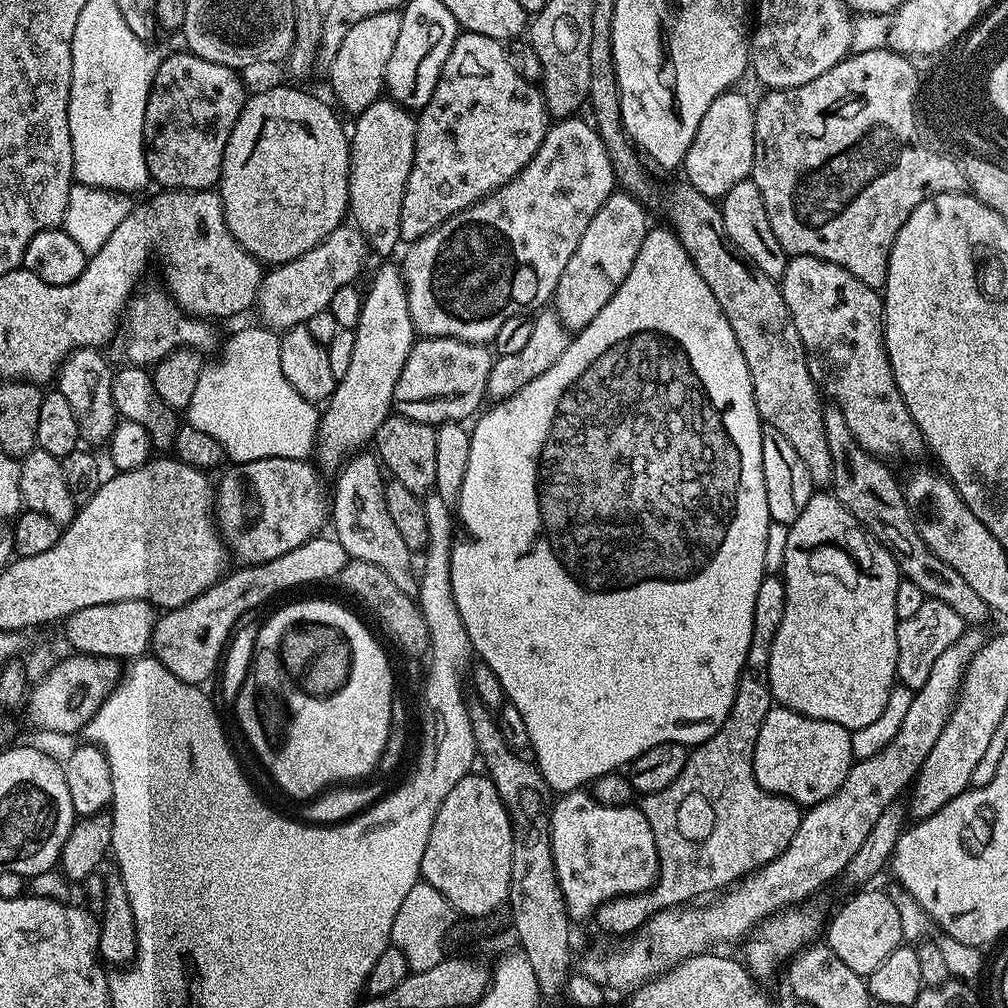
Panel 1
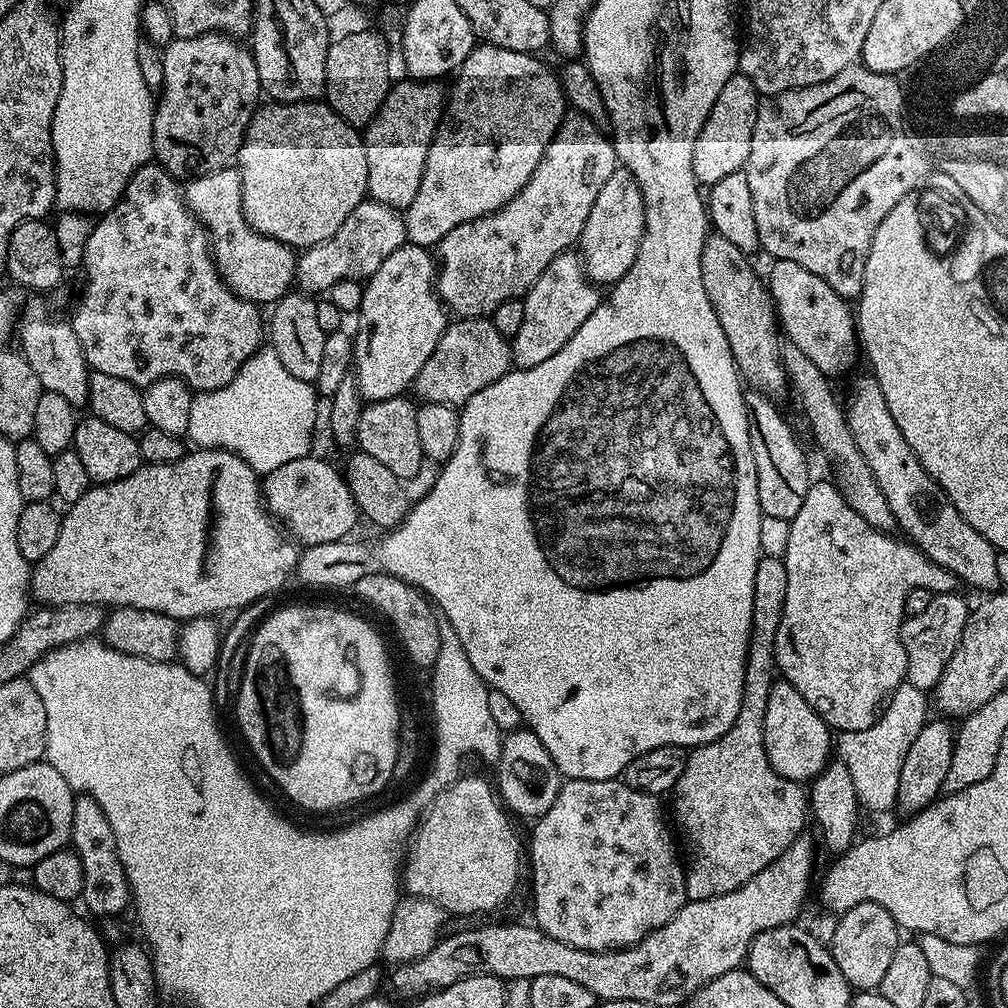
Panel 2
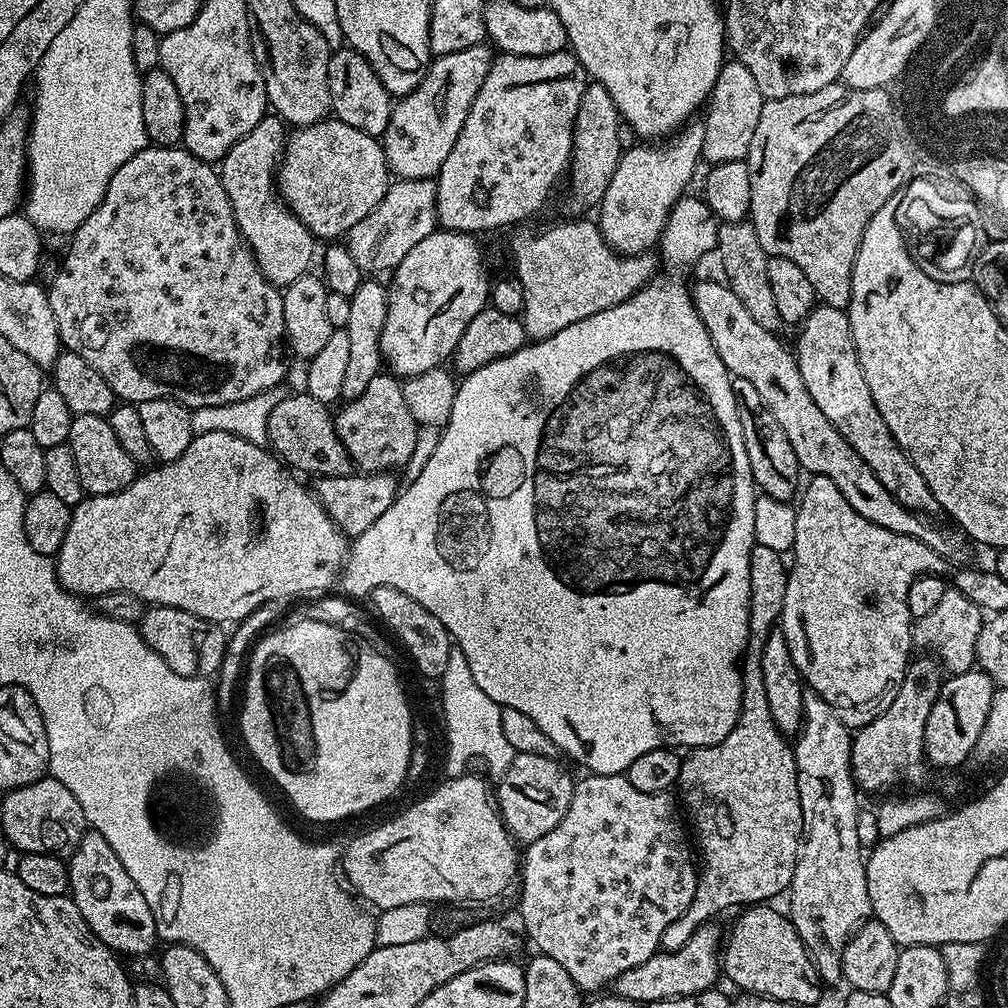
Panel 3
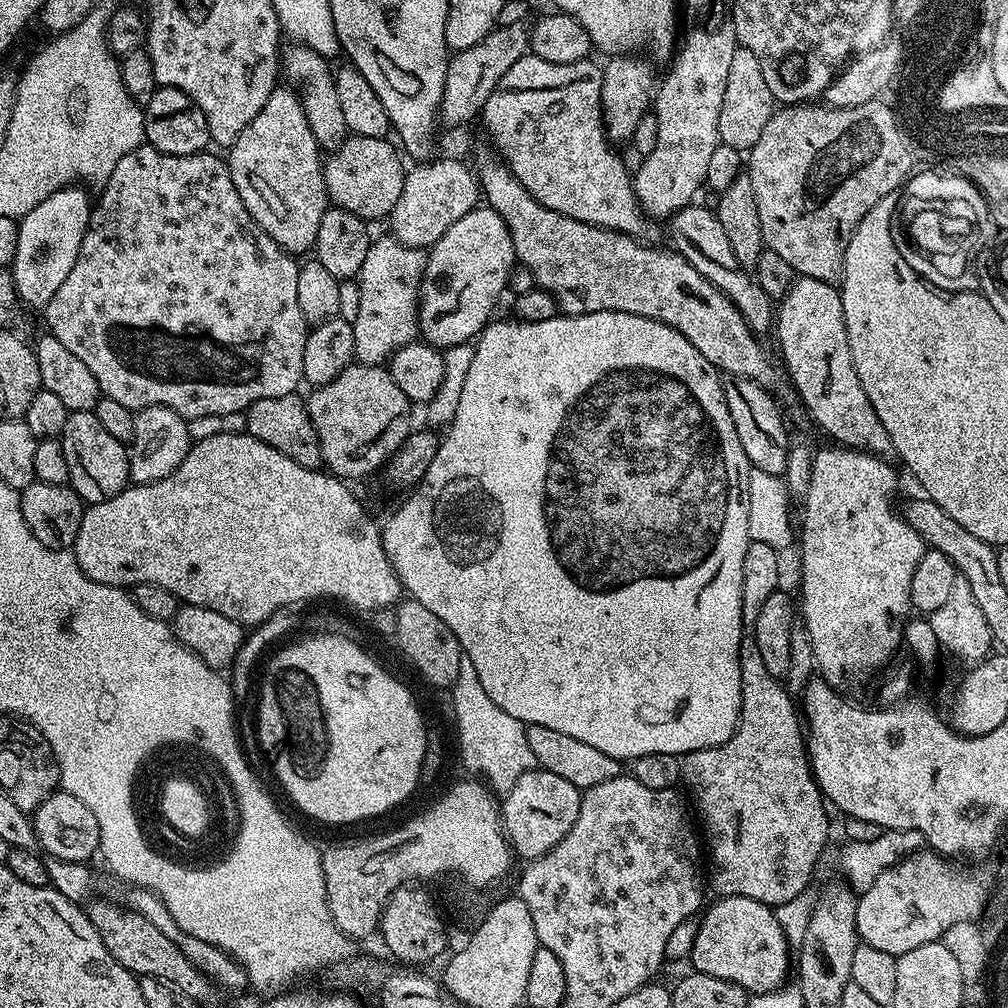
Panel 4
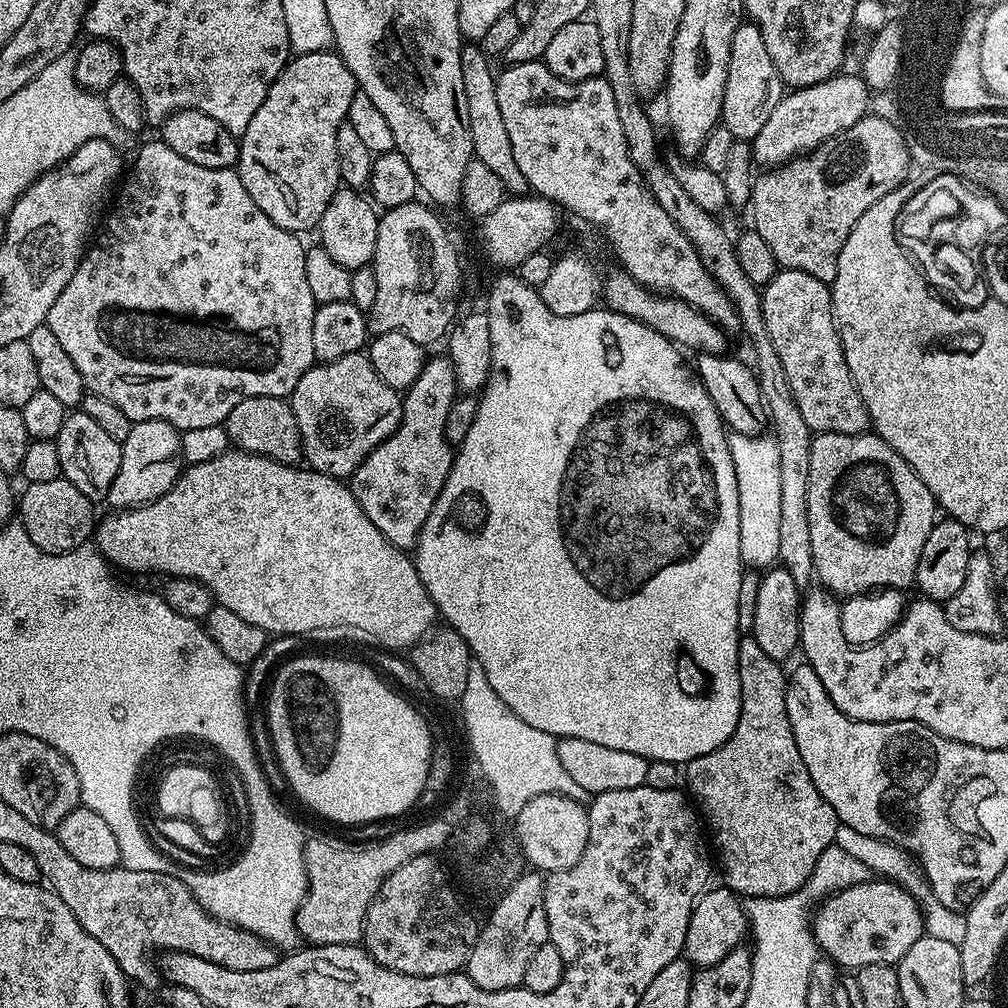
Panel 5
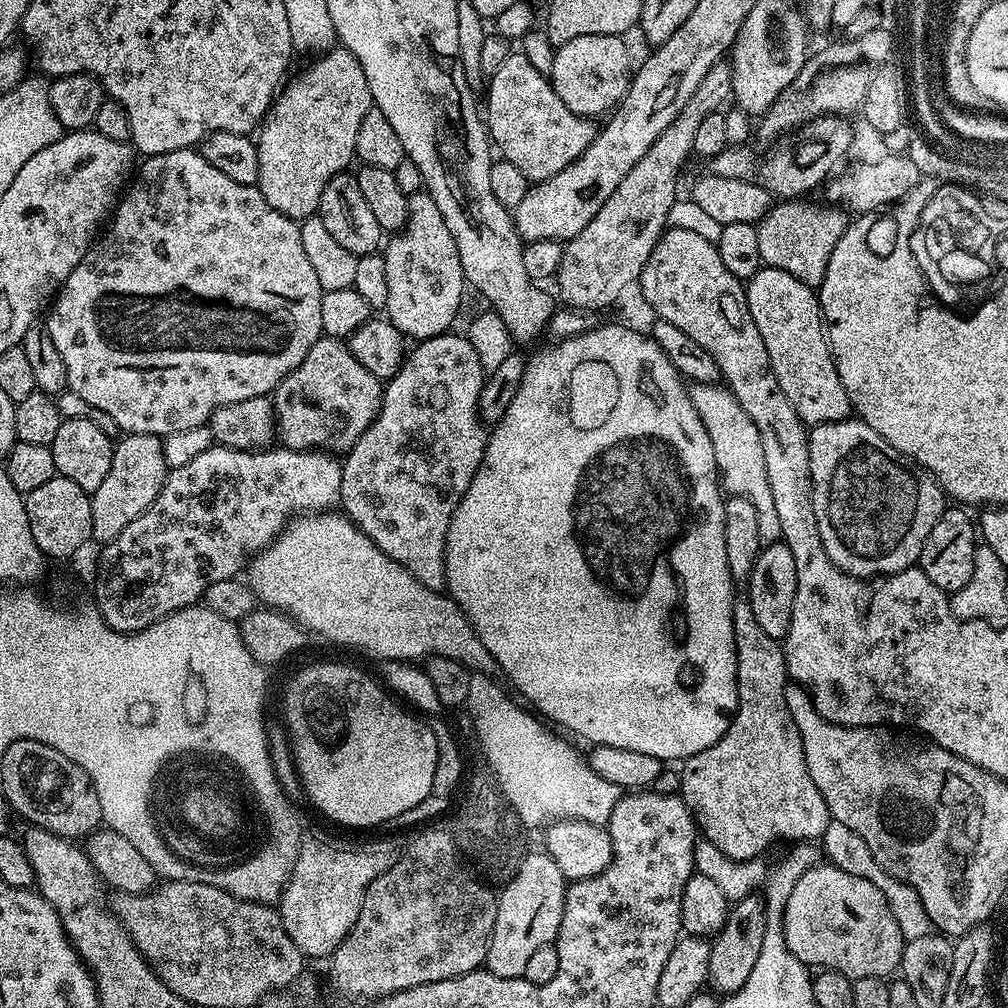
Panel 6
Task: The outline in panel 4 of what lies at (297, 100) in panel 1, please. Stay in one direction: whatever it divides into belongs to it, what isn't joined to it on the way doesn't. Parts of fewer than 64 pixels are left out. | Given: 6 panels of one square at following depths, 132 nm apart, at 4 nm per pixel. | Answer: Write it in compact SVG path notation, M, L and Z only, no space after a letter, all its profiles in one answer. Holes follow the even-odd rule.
M349 135L342 146L338 146L336 151L331 153L323 161L324 165L324 185L328 191L329 201L335 207L342 210L350 210L350 214L361 216L366 222L380 220L391 217L394 206L398 198L402 195L402 186L406 175L406 164L400 161L401 153L397 145L391 144L391 139L379 136L378 138L366 138L365 136Z

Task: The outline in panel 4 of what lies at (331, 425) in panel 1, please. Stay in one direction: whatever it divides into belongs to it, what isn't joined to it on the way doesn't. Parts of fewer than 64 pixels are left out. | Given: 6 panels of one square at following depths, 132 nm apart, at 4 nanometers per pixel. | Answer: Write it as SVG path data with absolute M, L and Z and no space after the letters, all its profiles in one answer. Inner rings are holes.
M478 206L474 210L470 210L470 214L462 214L462 218L458 218L458 222L454 222L454 226L450 226L450 230L446 230L446 234L442 234L442 238L438 238L438 242L427 249L426 259L424 261L424 277L420 283L420 322L418 332L427 343L433 348L441 350L450 346L458 346L459 344L467 344L475 341L480 333L484 331L484 327L493 319L492 311L496 308L496 303L500 300L500 295L505 295L508 287L508 279L510 278L510 270L516 267L518 261L516 251L512 245L512 235L506 226L506 222L496 213L493 208L487 206Z

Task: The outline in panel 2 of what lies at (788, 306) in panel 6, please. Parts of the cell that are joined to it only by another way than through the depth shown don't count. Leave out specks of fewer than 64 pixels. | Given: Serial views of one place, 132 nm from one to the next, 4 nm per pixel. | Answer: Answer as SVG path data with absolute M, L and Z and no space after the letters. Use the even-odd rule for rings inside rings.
M871 374L858 377L843 407L850 434L854 434L854 442L858 450L862 450L862 458L866 458L866 466L870 466L882 494L886 494L886 502L890 502L897 529L938 566L950 570L961 585L981 588L984 594L995 593L1000 588L996 561L998 549L982 538L982 534L962 518L962 514L958 514L954 502L950 502L948 495L930 478L930 474L926 474L922 462L918 462L914 450L910 450L906 438L902 438L902 430L898 430L890 406L886 406L886 398L876 377Z

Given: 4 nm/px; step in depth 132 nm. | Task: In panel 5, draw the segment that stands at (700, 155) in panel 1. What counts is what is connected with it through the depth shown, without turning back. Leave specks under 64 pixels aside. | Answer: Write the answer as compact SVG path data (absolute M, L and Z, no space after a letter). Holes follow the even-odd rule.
M741 22L738 30L734 30L734 42L730 42L730 66L720 111L722 127L730 130L735 139L751 142L785 94L784 79L774 66L774 58L770 58L766 50L766 42L762 40L758 26L751 22Z

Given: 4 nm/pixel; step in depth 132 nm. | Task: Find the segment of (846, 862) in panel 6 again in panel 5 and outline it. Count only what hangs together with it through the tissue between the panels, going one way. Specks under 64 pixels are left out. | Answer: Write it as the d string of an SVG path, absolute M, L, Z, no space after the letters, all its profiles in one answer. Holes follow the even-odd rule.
M841 824L839 830L836 831L835 843L842 850L846 850L846 854L851 854L857 862L862 862L862 866L866 866L869 873L890 880L893 884L909 892L920 905L920 913L924 915L924 931L927 935L942 938L942 942L950 942L957 946L962 942L962 938L966 938L965 913L950 910L946 906L942 906L942 902L938 902L938 898L932 893L924 867L912 853L907 852L904 848L899 848L896 844L886 842L882 838L870 838L870 834L861 834L858 830L850 830L850 826L845 824Z

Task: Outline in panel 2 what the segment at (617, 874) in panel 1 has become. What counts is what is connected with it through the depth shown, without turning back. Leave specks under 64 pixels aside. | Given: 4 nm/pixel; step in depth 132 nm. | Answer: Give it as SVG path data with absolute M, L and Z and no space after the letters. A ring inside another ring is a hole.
M617 778L617 779L615 779L615 780L569 780L569 779L565 779L565 780L564 780L564 781L563 781L563 783L561 783L561 785L560 785L560 789L559 789L559 790L558 790L558 798L554 798L554 806L550 806L550 810L546 810L546 814L542 814L542 815L541 815L541 816L540 816L540 817L538 817L538 819L537 819L537 820L536 820L536 821L535 821L535 823L533 823L533 824L536 824L536 825L534 825L534 826L533 826L533 828L532 828L532 912L533 912L533 914L534 914L534 915L536 915L536 920L535 920L535 919L534 919L534 924L535 924L535 927L537 927L537 928L539 928L539 929L540 929L540 931L541 931L541 932L543 932L543 933L544 933L544 935L545 935L545 936L549 936L549 937L550 937L550 938L554 938L554 939L555 939L555 940L557 940L557 941L558 941L558 942L566 942L566 943L567 943L567 944L569 944L569 945L570 945L570 946L574 946L574 947L575 947L575 948L577 948L577 949L578 949L578 950L594 950L594 951L595 951L595 952L615 952L615 951L616 951L616 949L617 949L617 948L629 948L629 947L630 947L630 945L632 945L632 944L637 944L637 943L638 943L638 941L639 941L639 940L641 940L641 939L642 939L642 938L646 938L646 937L647 937L647 936L648 936L648 935L650 935L650 933L652 933L652 932L653 932L653 931L654 931L654 930L658 930L658 929L659 929L659 928L661 928L661 927L662 927L662 926L666 926L666 922L670 922L670 918L674 918L674 914L678 914L678 910L682 910L682 909L683 909L683 908L684 908L684 905L685 905L685 904L687 904L687 903L688 903L688 901L689 901L689 899L688 899L688 891L687 891L687 890L686 890L686 882L685 882L685 881L684 881L684 874L685 874L685 871L686 871L686 868L685 868L685 865L684 865L684 864L683 864L683 863L682 863L682 860L681 860L681 857L680 857L680 860L679 860L679 858L678 858L678 857L676 857L676 848L677 848L677 852L678 852L678 844L677 844L677 841L676 841L676 844L675 844L675 842L674 842L674 841L672 841L672 832L673 832L673 829L672 829L672 828L671 828L671 827L670 827L670 824L669 824L669 828L670 828L670 829L668 829L668 824L667 824L667 822L666 822L666 821L664 821L664 812L663 812L663 810L662 810L662 809L660 809L660 803L661 803L661 801L660 801L660 800L659 800L659 799L657 799L657 797L655 797L655 796L651 796L651 795L650 795L650 794L642 794L642 793L641 793L641 792L639 792L639 791L638 791L638 790L634 790L634 789L633 789L633 788L631 788L631 786L629 786L629 785L628 785L628 784L626 784L626 783L624 783L624 781L623 781L623 779L620 779L620 778Z

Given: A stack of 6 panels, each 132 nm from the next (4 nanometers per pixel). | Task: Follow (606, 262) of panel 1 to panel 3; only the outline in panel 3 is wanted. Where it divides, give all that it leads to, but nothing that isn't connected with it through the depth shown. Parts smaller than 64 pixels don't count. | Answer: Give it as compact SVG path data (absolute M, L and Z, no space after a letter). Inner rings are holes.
M689 122L670 142L621 151L614 178L610 178L610 186L606 186L606 194L598 202L600 233L615 252L621 256L638 256L659 245L670 210L685 195L684 187L691 182L696 163L701 163L703 137L703 123Z

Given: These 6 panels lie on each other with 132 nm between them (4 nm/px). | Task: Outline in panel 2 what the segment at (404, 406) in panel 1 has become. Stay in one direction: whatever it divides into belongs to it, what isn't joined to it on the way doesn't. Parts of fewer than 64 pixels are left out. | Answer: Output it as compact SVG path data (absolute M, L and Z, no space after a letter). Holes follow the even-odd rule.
M456 318L444 329L434 354L418 370L414 385L415 399L426 404L463 406L478 390L498 382L513 367L509 341L494 330L488 318Z

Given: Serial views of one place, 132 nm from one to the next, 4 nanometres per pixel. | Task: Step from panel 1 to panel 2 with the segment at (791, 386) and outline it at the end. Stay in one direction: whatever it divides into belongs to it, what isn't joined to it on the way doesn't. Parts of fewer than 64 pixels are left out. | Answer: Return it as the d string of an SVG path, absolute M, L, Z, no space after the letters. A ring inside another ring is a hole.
M710 234L702 246L702 286L706 286L706 298L710 298L710 306L718 314L718 322L722 322L722 330L726 334L726 342L730 342L732 357L737 369L742 373L742 380L753 392L764 396L779 398L789 391L788 375L784 369L784 349L782 347L782 329L776 319L776 303L772 301L772 293L763 279L756 277L754 269L748 265L749 257L734 246L734 242L726 242L718 234Z

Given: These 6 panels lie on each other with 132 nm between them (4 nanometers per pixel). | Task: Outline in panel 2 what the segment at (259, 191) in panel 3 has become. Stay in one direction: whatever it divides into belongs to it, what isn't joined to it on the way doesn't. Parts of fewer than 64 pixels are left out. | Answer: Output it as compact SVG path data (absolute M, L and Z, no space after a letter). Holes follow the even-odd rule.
M229 166L189 179L182 188L184 200L210 237L212 259L230 291L257 306L275 305L288 295L296 278L297 253L274 238L258 234L244 217L239 171Z

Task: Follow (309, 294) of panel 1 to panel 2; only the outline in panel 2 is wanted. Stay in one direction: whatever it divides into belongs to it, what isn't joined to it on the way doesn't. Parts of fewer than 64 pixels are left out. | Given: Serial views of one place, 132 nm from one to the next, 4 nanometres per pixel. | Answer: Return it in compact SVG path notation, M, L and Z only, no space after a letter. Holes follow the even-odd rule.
M366 198L361 204L354 206L350 218L346 218L346 222L338 226L331 238L299 253L295 283L305 293L324 294L343 280L367 281L374 270L378 270L378 266L382 266L382 262L386 262L386 258L390 258L390 254L394 254L394 250L405 243L403 215L397 209Z

